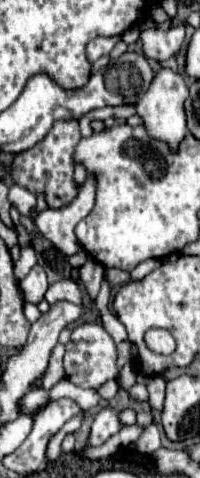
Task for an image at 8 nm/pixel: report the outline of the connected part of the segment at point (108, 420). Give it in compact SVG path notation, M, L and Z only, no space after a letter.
M105 407L101 409L97 415L95 415L95 421L91 425L91 431L89 431L89 445L93 447L99 447L103 445L111 435L115 435L117 431L121 429L121 423L119 423L119 413L111 407Z

